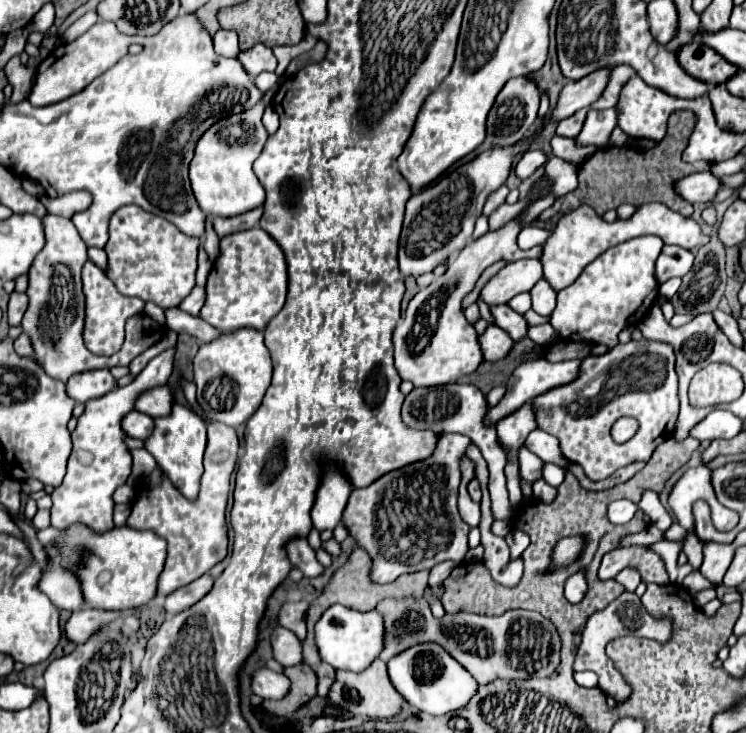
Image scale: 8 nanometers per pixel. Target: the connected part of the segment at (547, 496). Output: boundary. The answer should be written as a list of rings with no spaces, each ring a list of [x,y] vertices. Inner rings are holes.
[[[540,480],[540,482],[534,482],[534,498],[536,498],[536,500],[550,502],[554,496],[556,496],[556,488],[554,488],[554,486],[546,484],[544,480]]]

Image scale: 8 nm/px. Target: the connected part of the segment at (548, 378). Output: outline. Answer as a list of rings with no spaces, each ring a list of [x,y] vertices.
[[[540,358],[540,360],[532,360],[532,362],[520,364],[520,366],[512,372],[512,376],[508,378],[504,398],[500,400],[498,406],[490,408],[486,420],[492,422],[492,424],[496,424],[500,418],[504,418],[504,416],[512,414],[514,410],[518,410],[524,402],[528,402],[528,400],[532,400],[532,398],[536,398],[536,396],[540,396],[540,394],[552,390],[552,388],[566,386],[566,384],[574,382],[574,378],[578,376],[578,370],[580,370],[580,362],[582,362],[582,360],[576,358],[576,360],[566,360],[566,362],[556,362],[556,364],[552,364],[552,362],[548,362],[546,358]]]

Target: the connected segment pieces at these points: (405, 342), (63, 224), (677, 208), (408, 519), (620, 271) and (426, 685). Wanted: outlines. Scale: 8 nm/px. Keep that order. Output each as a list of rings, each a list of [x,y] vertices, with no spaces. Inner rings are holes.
[[[544,176],[538,178],[528,194],[534,194],[532,200],[510,220],[506,226],[486,232],[484,236],[476,238],[474,242],[468,242],[458,256],[448,264],[446,274],[442,274],[436,282],[432,282],[428,288],[422,288],[408,304],[406,316],[402,324],[396,326],[394,330],[394,360],[396,360],[396,370],[402,380],[410,380],[414,386],[442,386],[448,382],[456,382],[460,376],[470,374],[478,368],[478,364],[484,360],[482,350],[478,346],[478,334],[470,322],[466,322],[464,310],[462,310],[462,300],[466,294],[474,290],[476,280],[482,276],[482,272],[492,266],[498,260],[504,262],[514,262],[520,258],[530,256],[530,252],[522,252],[516,244],[516,238],[520,230],[524,228],[524,212],[534,204],[536,198],[542,198],[548,194],[550,180]]]
[[[46,216],[46,246],[40,250],[40,254],[34,258],[30,266],[30,286],[26,290],[30,298],[30,306],[24,314],[22,328],[30,336],[34,346],[34,358],[44,366],[46,374],[52,378],[60,378],[66,382],[72,374],[94,370],[94,368],[112,368],[112,366],[128,366],[132,358],[154,346],[162,338],[162,328],[154,320],[152,330],[152,318],[146,314],[138,314],[134,318],[128,318],[126,322],[126,340],[118,354],[112,356],[96,356],[92,354],[82,340],[84,332],[84,318],[86,318],[86,302],[82,292],[82,280],[80,270],[86,256],[86,244],[80,238],[78,230],[74,228],[70,218],[62,216]]]
[[[678,110],[668,120],[668,134],[662,142],[658,142],[652,150],[636,150],[632,146],[608,146],[604,150],[598,150],[594,156],[590,156],[578,170],[578,188],[572,190],[566,196],[560,196],[552,208],[540,214],[540,220],[550,220],[556,216],[556,212],[570,212],[578,208],[580,204],[592,206],[600,216],[608,210],[618,208],[620,204],[648,204],[648,202],[660,202],[668,206],[674,212],[680,212],[682,216],[692,216],[692,204],[682,200],[674,188],[672,182],[678,178],[684,178],[694,172],[706,172],[710,170],[710,162],[700,164],[686,164],[682,162],[682,152],[688,146],[690,132],[694,130],[696,116],[690,110]]]
[[[442,434],[436,452],[428,460],[392,470],[382,478],[378,478],[376,482],[372,482],[370,486],[356,488],[350,494],[348,506],[342,514],[342,524],[346,526],[348,534],[356,540],[356,544],[368,552],[372,560],[370,580],[374,584],[388,584],[402,574],[430,570],[432,566],[444,560],[454,560],[454,562],[464,560],[466,552],[470,550],[468,548],[470,526],[460,518],[456,498],[460,484],[460,456],[464,456],[468,444],[470,440],[462,434]]]
[[[640,236],[606,250],[590,262],[574,284],[558,292],[556,308],[550,314],[550,324],[558,338],[566,342],[606,344],[608,348],[616,346],[618,334],[628,324],[628,318],[638,312],[638,320],[642,320],[658,296],[654,264],[660,250],[662,240],[658,236]]]
[[[418,644],[394,656],[388,662],[388,676],[392,686],[398,690],[398,694],[402,694],[408,704],[434,716],[442,716],[466,706],[466,702],[478,690],[478,682],[468,674],[468,670],[464,670],[438,644]]]

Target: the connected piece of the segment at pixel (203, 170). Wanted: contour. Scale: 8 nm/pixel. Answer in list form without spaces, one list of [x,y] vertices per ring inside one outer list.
[[[264,102],[242,114],[222,118],[198,140],[190,162],[190,182],[194,198],[204,214],[236,216],[264,204],[264,188],[252,170],[252,164],[260,156],[268,138],[268,132],[262,126],[262,112]]]

